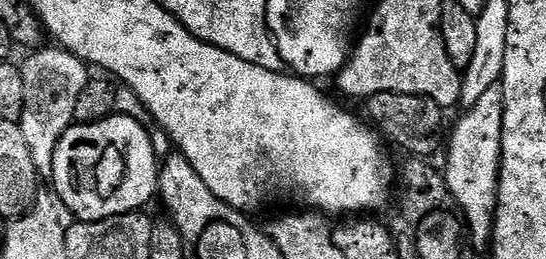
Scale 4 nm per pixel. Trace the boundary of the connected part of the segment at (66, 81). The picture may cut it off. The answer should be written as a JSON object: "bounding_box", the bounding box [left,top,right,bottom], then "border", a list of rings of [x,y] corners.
{"bounding_box":[19,46,91,178],"border":[[[60,46],[42,47],[28,53],[25,64],[20,65],[23,86],[25,87],[25,109],[19,121],[19,127],[23,138],[27,142],[27,150],[31,150],[31,158],[37,167],[37,175],[41,178],[49,178],[53,175],[53,159],[57,143],[61,141],[61,135],[73,127],[75,121],[75,102],[79,102],[79,94],[83,94],[83,86],[91,79],[90,69],[83,66],[78,56],[71,56]]]}

